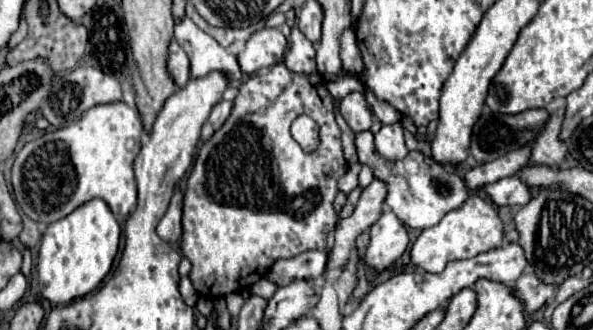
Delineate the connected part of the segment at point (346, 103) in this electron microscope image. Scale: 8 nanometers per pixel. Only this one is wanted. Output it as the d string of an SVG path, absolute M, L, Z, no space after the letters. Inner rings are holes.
M351 93L347 97L341 99L339 111L343 115L343 119L347 121L347 125L355 131L367 131L371 127L371 111L367 107L367 101L361 93Z

